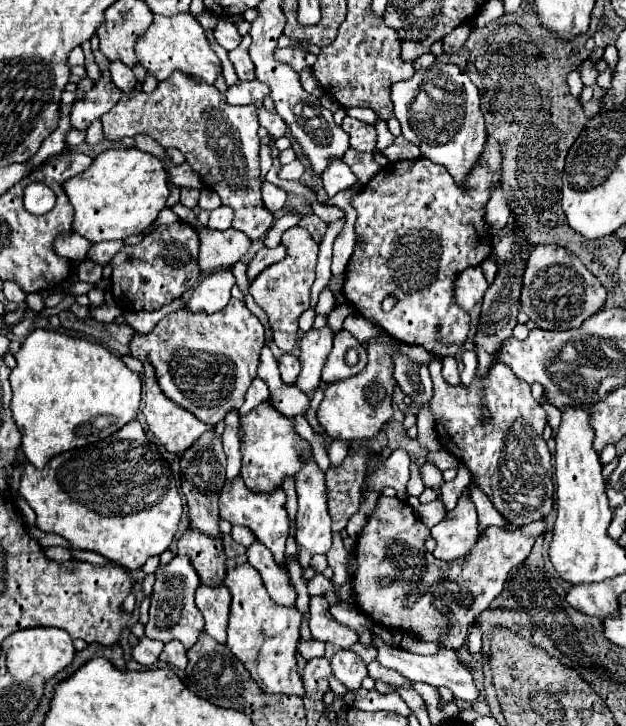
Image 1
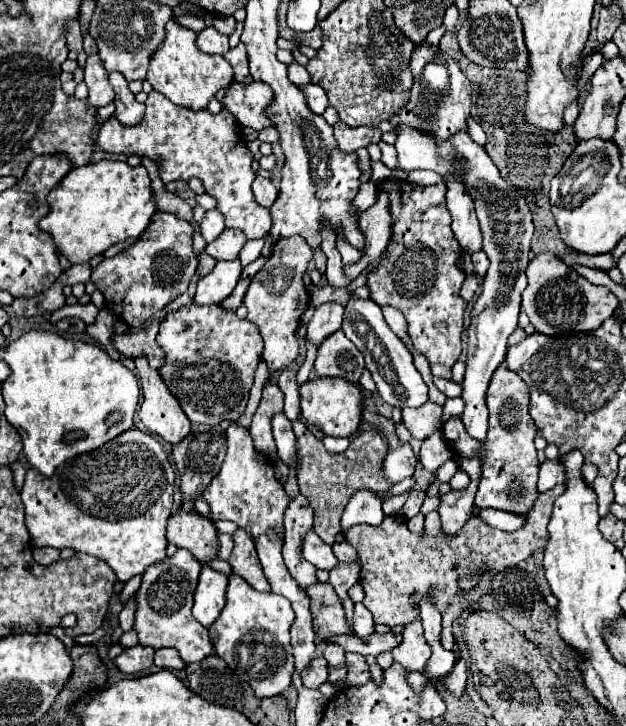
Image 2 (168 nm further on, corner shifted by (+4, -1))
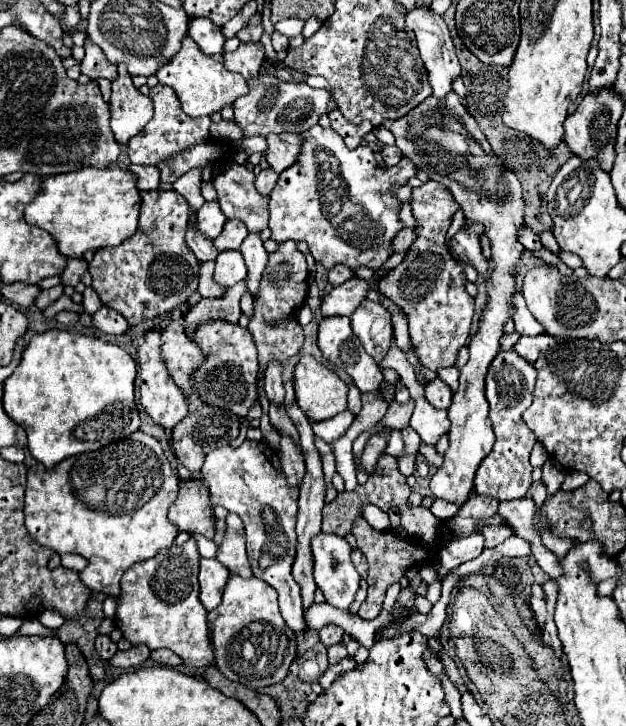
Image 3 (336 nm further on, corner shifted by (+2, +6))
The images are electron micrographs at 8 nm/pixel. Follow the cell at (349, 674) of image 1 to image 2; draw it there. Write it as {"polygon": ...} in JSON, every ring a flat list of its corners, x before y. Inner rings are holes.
{"polygon":[[327,643,325,651,323,651,323,657,325,657,327,663,333,665,333,667,345,665,345,651,343,651,337,643]]}

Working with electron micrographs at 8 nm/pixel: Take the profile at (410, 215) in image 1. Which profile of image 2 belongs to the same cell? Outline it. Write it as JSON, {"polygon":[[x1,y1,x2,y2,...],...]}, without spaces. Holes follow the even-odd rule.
{"polygon":[[383,181,381,189,389,193,391,199,391,217,393,217,393,237,387,247,387,259,369,275,367,285,371,289,371,299,379,305,389,305,405,313,409,321,409,335,415,349,427,357,433,377,451,379,451,367,461,355,461,331,463,331,463,313,467,303,459,297,461,283,465,273,459,269,459,247,451,231,451,215,445,205,445,183,419,187,411,183,393,183]]}

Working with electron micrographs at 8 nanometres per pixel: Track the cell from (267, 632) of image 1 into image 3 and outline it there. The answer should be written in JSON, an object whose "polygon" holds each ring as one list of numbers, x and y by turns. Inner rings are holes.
{"polygon":[[231,576,223,592,223,602,209,612,207,622,215,664,229,680,259,690,281,682,289,674,289,666,297,654,295,634,283,624,283,616,279,616,275,588,263,584,263,580,255,576,249,580]]}

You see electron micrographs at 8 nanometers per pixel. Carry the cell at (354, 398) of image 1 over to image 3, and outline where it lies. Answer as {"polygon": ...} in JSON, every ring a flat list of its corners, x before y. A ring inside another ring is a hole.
{"polygon":[[301,356,293,376,295,398,311,422,329,420,347,410,347,384,325,364]]}

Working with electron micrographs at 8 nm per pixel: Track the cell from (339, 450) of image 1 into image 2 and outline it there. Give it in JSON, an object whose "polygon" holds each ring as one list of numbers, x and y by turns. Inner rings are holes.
{"polygon":[[323,437,323,445,329,453,341,453,349,447,349,439,345,439,345,437]]}

